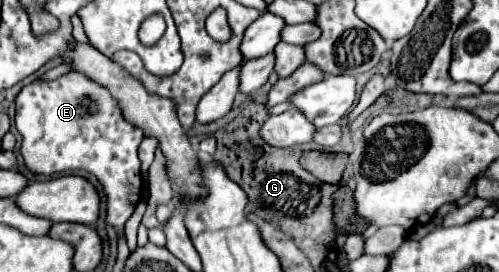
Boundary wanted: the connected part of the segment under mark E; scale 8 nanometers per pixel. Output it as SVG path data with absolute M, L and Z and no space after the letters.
M68 73L52 81L34 79L32 83L24 85L16 97L16 129L22 135L20 153L24 163L30 171L42 175L54 173L74 173L74 171L90 171L100 179L108 197L108 225L116 227L124 237L124 223L134 213L134 207L142 199L142 173L140 173L140 159L138 147L146 137L144 131L132 127L120 107L116 107L116 99L108 95L108 89L100 87L100 83L92 83L92 79L80 73Z

